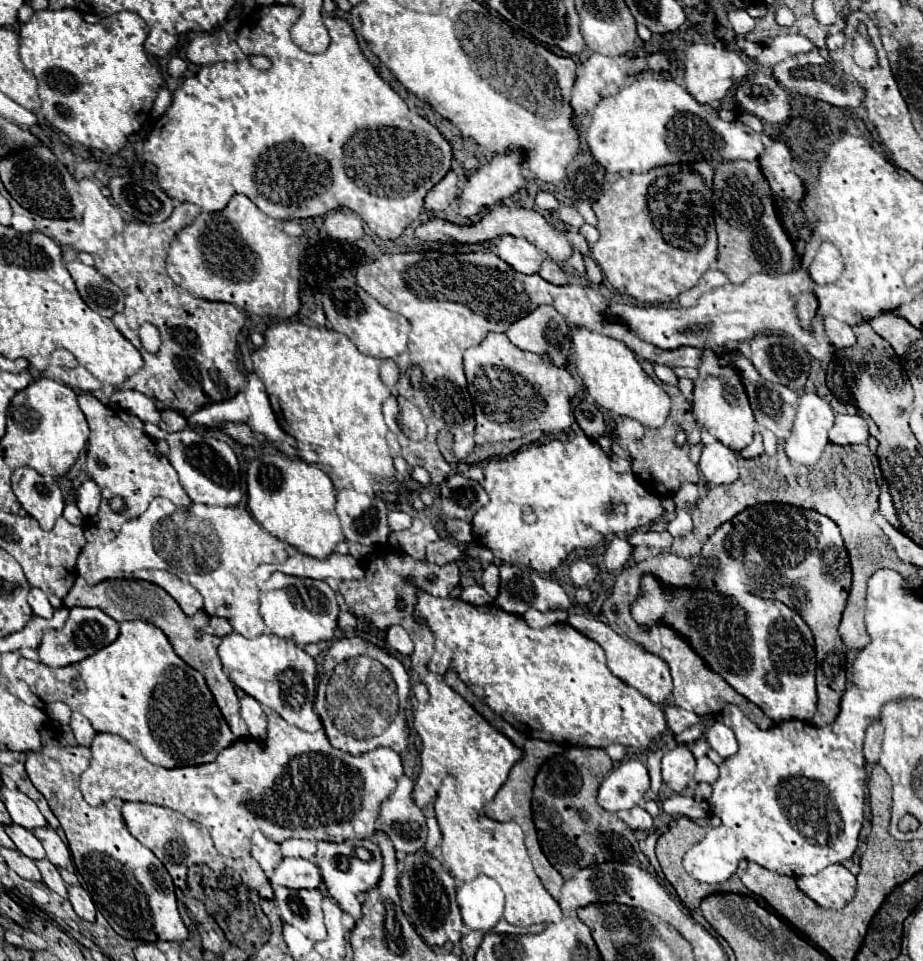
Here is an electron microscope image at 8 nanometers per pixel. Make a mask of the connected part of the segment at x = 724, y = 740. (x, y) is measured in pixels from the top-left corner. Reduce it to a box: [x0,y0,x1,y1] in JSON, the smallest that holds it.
[706,720,738,758]

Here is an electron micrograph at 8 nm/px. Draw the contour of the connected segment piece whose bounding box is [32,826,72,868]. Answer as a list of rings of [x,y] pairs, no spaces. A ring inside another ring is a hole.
[[[44,826],[44,828],[34,828],[32,832],[34,832],[34,836],[42,842],[44,850],[46,850],[46,858],[48,858],[54,866],[68,868],[68,866],[72,864],[72,856],[70,856],[68,846],[60,840],[60,836],[58,836],[52,828]]]

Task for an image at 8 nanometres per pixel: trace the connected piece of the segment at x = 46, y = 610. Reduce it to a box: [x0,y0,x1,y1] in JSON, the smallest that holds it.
[28,588,54,618]

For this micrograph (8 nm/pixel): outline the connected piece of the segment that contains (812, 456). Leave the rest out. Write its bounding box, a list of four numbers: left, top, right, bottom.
[758,392,834,466]

